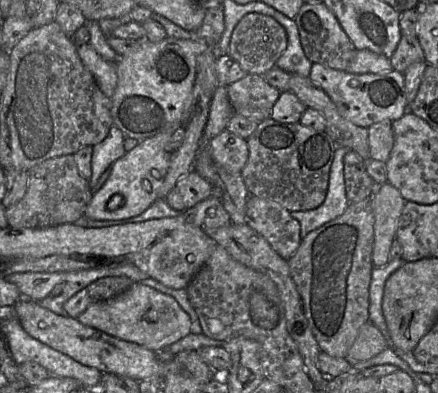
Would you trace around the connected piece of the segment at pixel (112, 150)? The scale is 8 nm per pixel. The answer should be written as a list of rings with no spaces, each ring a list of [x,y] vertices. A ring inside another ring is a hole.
[[[112,125],[107,137],[93,146],[91,159],[92,173],[88,179],[92,189],[96,186],[101,174],[126,153],[124,148],[125,138],[124,133],[118,127]]]

